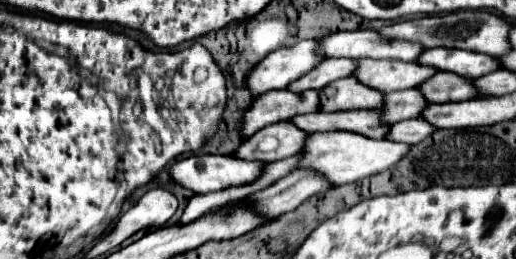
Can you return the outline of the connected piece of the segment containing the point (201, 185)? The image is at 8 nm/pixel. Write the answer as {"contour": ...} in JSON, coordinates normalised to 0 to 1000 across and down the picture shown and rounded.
{"contour":[[[370,598],[362,614],[343,622],[331,645],[331,683],[347,714],[355,714],[378,745],[409,745],[409,737],[428,737],[428,730],[490,707],[498,683],[506,683],[514,637],[517,629],[510,629],[510,622],[479,622],[479,614],[463,614],[452,598]]]}

